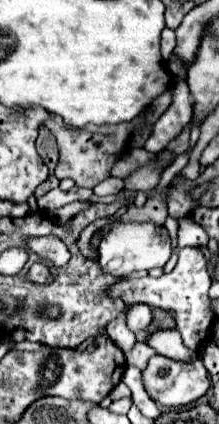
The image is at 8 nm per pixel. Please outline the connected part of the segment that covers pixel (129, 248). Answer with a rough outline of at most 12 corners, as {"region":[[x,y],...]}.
{"region":[[116,222],[100,266],[122,278],[162,268],[172,240],[154,222]]}

